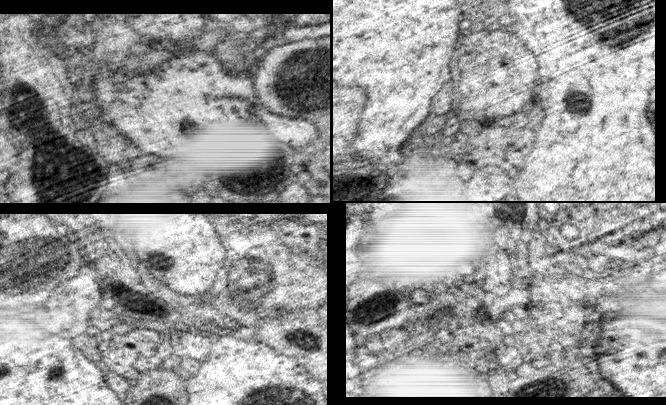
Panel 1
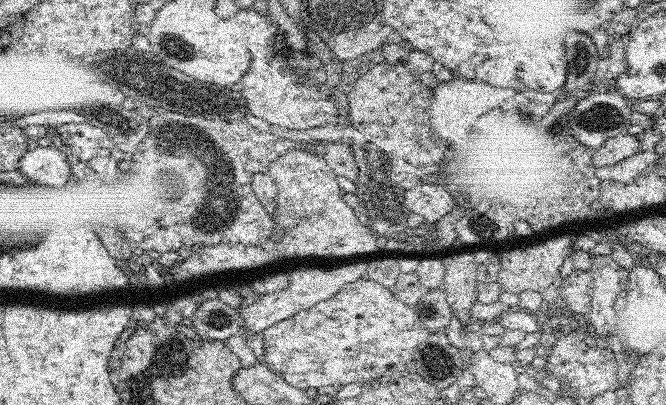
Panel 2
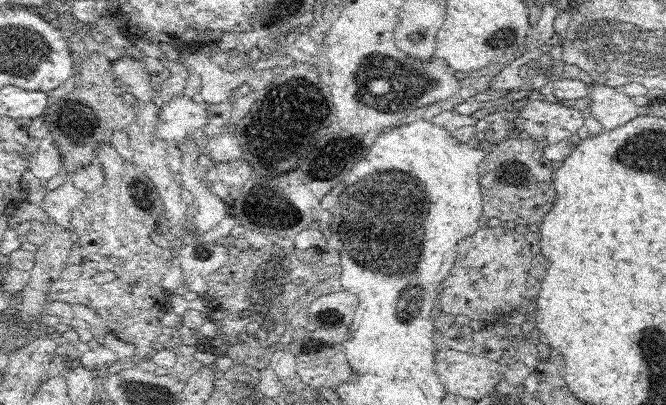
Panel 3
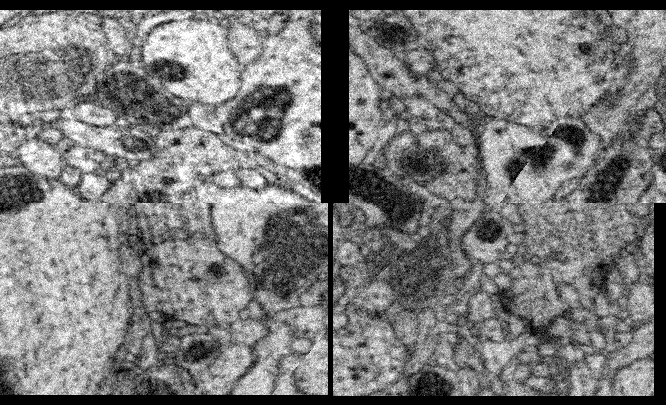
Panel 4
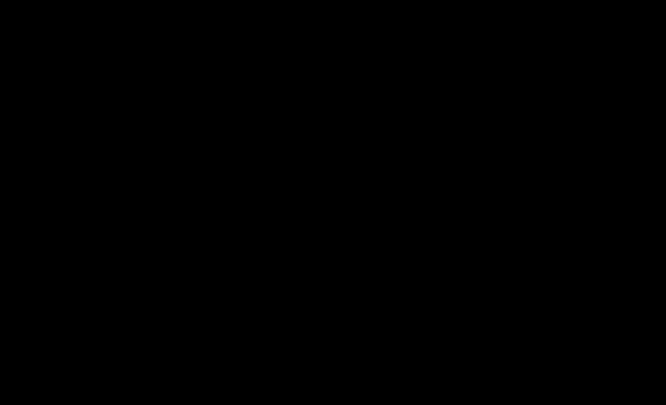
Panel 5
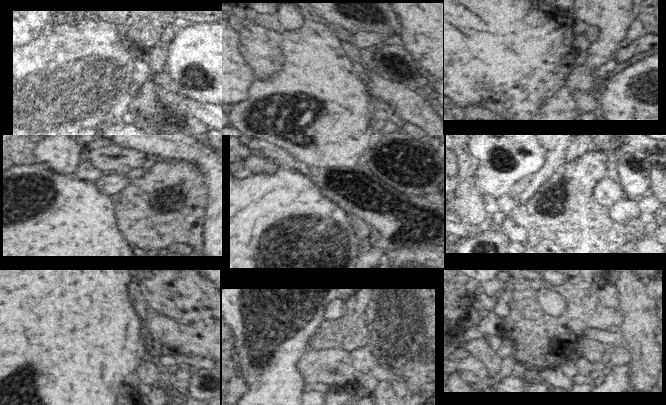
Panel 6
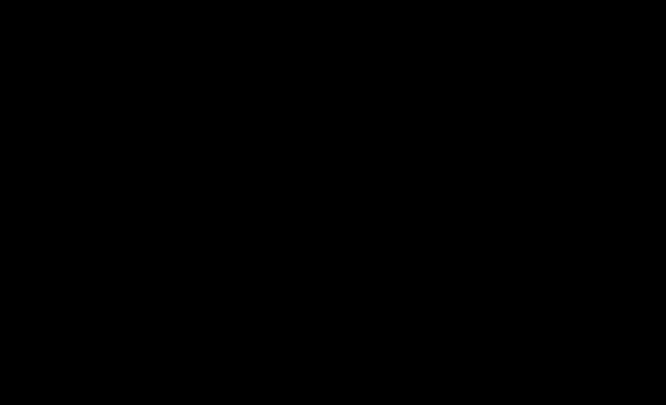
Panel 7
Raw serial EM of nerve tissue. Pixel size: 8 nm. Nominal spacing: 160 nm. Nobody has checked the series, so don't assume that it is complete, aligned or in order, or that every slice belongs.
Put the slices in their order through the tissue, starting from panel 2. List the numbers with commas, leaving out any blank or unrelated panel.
2, 4, 6, 3, 1

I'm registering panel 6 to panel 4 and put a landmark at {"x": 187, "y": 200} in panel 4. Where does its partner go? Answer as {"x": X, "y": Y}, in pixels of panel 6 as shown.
{"x": 203, "y": 186}

